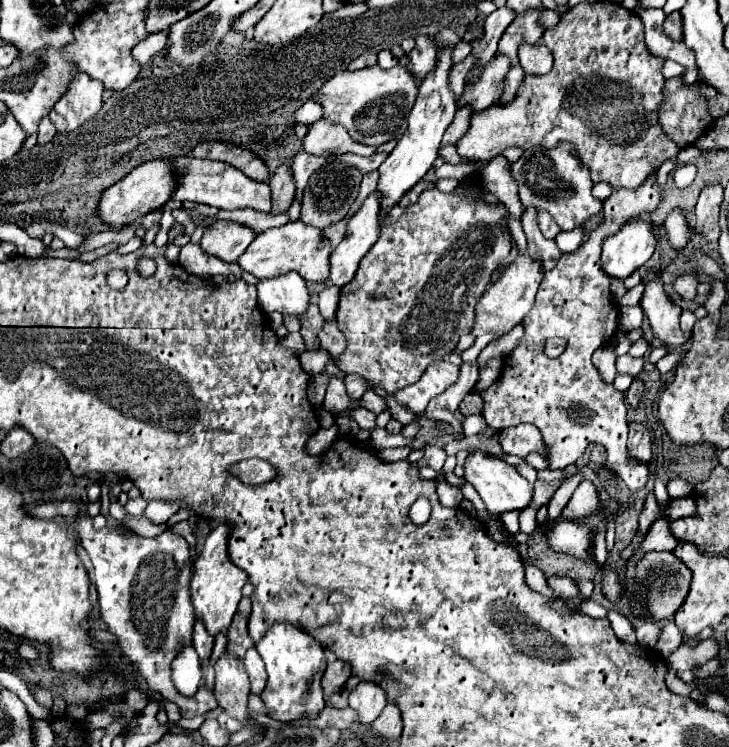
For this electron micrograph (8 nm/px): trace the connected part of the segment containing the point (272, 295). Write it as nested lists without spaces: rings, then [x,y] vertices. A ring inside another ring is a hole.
[[[282,274],[276,280],[260,280],[258,288],[258,306],[270,314],[280,312],[284,316],[304,316],[310,306],[310,292],[300,274]]]

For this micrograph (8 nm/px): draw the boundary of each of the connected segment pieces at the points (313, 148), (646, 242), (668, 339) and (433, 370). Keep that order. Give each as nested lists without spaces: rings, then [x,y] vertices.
[[[324,118],[310,126],[310,132],[304,138],[304,152],[314,156],[332,156],[332,154],[358,154],[372,156],[376,152],[374,146],[354,142],[342,126],[330,124]]]
[[[634,220],[624,224],[614,236],[602,244],[602,270],[610,278],[626,280],[636,272],[656,250],[656,240],[650,224]]]
[[[648,274],[648,284],[640,306],[652,326],[654,338],[664,342],[666,346],[680,346],[686,342],[678,326],[678,318],[682,310],[680,306],[674,306],[668,300],[666,292],[662,290],[662,282],[654,274]]]
[[[440,360],[426,368],[422,380],[396,392],[394,398],[406,410],[410,410],[414,414],[424,414],[424,410],[422,410],[424,404],[428,404],[434,396],[442,394],[448,386],[452,386],[452,382],[456,382],[456,378],[460,378],[460,368],[450,364],[449,361]]]

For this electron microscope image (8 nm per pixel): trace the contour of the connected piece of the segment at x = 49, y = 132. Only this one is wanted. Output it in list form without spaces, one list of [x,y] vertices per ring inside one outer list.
[[[46,116],[46,118],[42,118],[40,128],[38,128],[38,146],[48,144],[54,136],[56,136],[56,128],[54,128],[54,126],[52,126],[52,122],[48,120],[48,116]]]

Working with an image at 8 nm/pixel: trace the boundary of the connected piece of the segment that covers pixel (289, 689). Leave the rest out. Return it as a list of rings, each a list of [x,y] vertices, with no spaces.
[[[276,624],[268,628],[264,638],[256,644],[256,650],[266,664],[268,682],[260,698],[268,708],[270,716],[280,722],[292,722],[298,718],[314,720],[316,716],[320,716],[320,712],[326,706],[324,692],[320,686],[320,680],[328,664],[324,658],[324,648],[300,628],[292,624]]]

